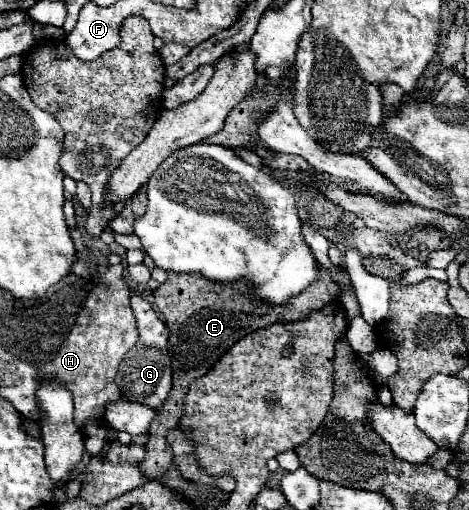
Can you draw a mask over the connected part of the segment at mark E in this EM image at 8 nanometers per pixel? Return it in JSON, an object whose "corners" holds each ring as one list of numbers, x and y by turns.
{"corners":[[322,268,322,278,316,284,308,286,300,296,292,298,288,304,264,306,250,300,244,282,230,286,230,284,208,282,206,278,202,278,202,274,168,272,168,280,152,292,152,302,170,330,168,346,170,346,174,374,172,374,170,396,158,408,158,418,154,418,156,422,152,422,150,426,146,456,144,462,140,464,142,484,146,484,148,480,159,480,172,464,172,450,166,442,166,434,168,430,178,428,178,422,184,414,184,396,188,392,190,382,204,376,218,362,218,358,222,358,224,352,228,352,230,346,234,346,246,334,276,322,304,320,314,310,322,310,324,306,336,302,336,282,330,278,330,272]]}

